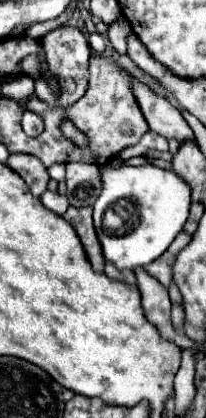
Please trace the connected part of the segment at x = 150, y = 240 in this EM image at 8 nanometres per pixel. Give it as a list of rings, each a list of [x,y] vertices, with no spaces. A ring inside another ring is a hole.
[[[156,165],[106,169],[102,167],[104,189],[94,203],[94,227],[104,259],[118,269],[136,269],[158,259],[182,231],[190,209],[190,187],[174,171]],[[104,217],[120,217],[104,221]]]

